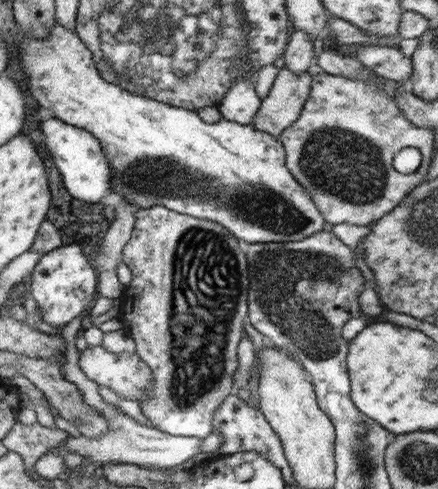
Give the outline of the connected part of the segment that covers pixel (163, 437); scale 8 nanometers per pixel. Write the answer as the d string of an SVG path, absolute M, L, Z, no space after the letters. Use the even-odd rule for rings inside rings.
M90 304L90 308L86 308L86 311L88 311L86 314L82 313L78 318L74 318L72 322L64 325L60 334L66 340L66 356L64 356L65 361L62 364L62 369L64 379L79 386L79 389L83 392L85 401L92 408L98 409L98 412L108 420L111 429L106 434L97 438L88 438L82 434L79 437L68 438L62 450L82 456L84 459L80 467L87 467L92 470L101 469L105 466L106 462L117 465L126 463L150 466L150 468L169 468L178 466L188 460L188 458L196 456L199 453L198 447L200 447L201 441L199 438L174 436L156 427L146 427L139 424L134 418L124 414L118 405L114 406L104 402L100 395L100 385L96 381L90 380L87 374L79 367L78 360L80 352L75 347L75 337L80 334L86 324L86 317L90 314L90 310L94 306L95 304ZM94 464L101 464L101 466L93 467Z

